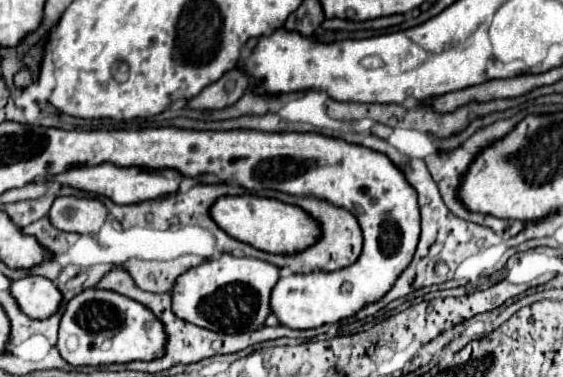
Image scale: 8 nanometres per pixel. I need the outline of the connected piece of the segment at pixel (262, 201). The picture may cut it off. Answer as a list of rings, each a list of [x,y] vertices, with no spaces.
[[[255,195],[221,197],[211,207],[211,215],[227,235],[267,253],[297,253],[313,245],[321,237],[321,227],[313,217],[309,217],[303,209],[295,205],[285,205],[277,199]]]

